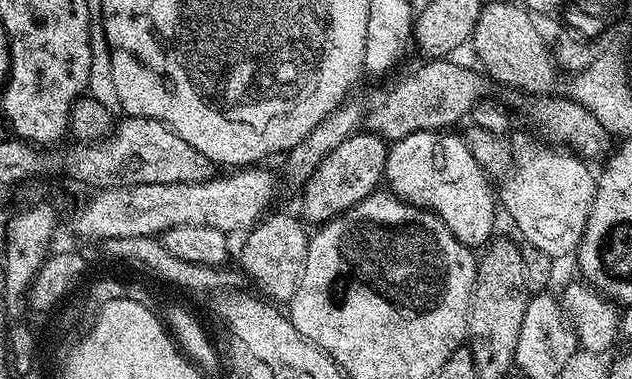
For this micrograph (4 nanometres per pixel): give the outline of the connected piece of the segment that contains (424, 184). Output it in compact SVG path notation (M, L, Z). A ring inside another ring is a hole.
M453 130L416 132L407 134L407 138L402 140L392 141L384 183L388 191L399 199L428 212L436 212L459 242L468 248L481 250L494 239L499 201L482 161L471 154L464 135L457 133L456 136L455 133Z

